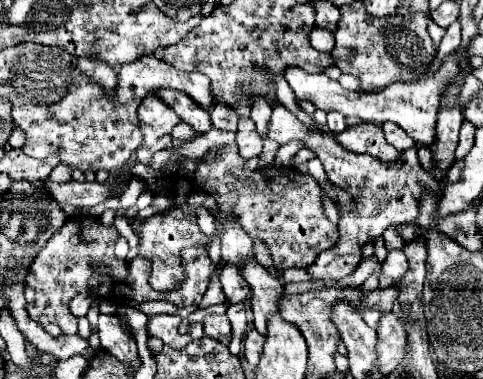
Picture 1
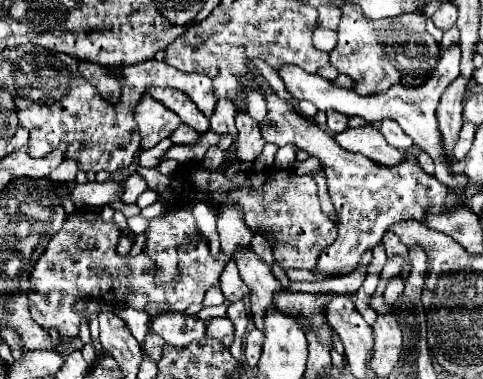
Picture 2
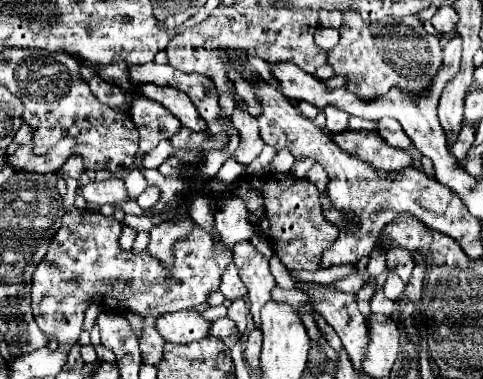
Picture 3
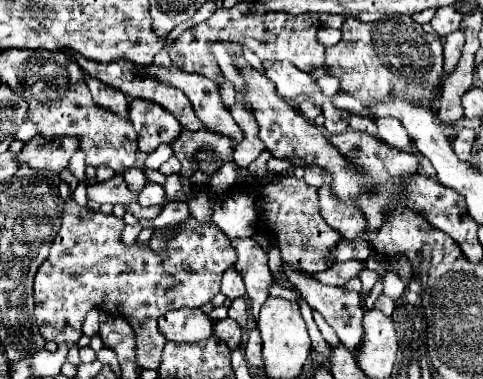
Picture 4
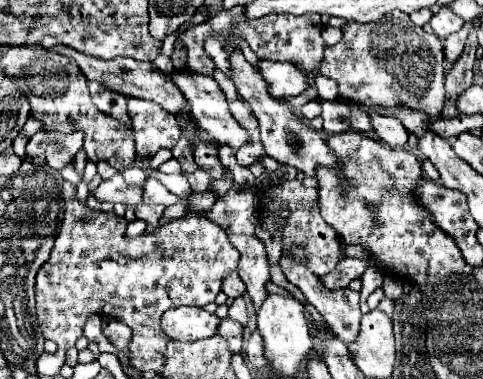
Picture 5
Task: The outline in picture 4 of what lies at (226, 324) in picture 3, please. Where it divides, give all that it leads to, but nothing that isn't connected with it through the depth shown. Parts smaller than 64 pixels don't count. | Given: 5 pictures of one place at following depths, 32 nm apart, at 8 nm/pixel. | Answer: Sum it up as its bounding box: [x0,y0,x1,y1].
[216,318,242,348]

